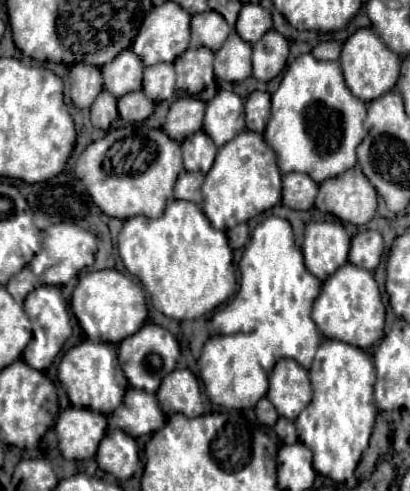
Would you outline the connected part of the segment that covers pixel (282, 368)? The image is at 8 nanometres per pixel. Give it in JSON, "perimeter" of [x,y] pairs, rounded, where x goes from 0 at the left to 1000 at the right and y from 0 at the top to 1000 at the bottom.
{"perimeter":[[[683,731],[659,760],[649,809],[663,817],[678,845],[717,857],[761,813],[751,756],[717,731]]]}

